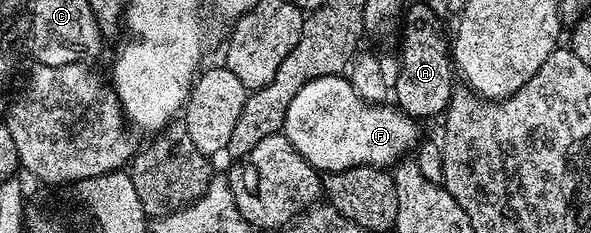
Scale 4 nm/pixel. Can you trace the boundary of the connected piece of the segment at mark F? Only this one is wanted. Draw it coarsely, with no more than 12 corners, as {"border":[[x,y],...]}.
{"border":[[338,74],[307,82],[283,133],[324,174],[388,169],[414,117]]}

